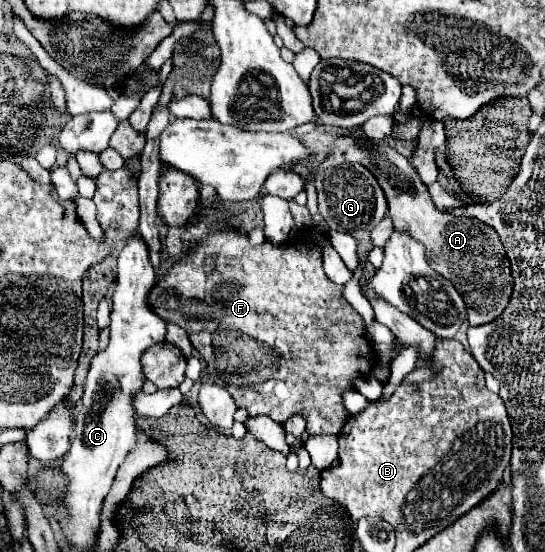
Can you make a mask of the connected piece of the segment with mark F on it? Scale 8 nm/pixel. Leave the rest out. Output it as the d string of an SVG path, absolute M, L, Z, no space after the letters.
M234 229L210 233L184 259L180 259L178 263L174 263L168 269L168 273L162 275L154 283L154 287L148 293L148 305L166 323L180 325L188 333L194 349L204 357L206 369L218 373L218 381L226 381L226 391L234 397L234 401L236 401L238 407L248 409L248 415L250 417L266 415L266 417L274 419L276 423L284 423L292 415L302 415L302 417L306 417L306 421L310 417L310 421L306 425L306 431L312 433L312 435L314 433L334 433L334 435L340 433L340 429L342 429L342 425L346 423L346 417L348 417L348 411L342 405L342 393L346 389L352 389L354 387L352 385L352 379L364 375L364 369L360 369L360 367L370 367L370 365L374 365L374 359L376 359L374 353L372 353L372 349L370 349L370 343L364 337L362 317L342 297L342 285L336 285L336 283L332 283L326 277L326 273L322 269L322 251L320 251L320 247L316 243L314 243L314 247L312 245L296 247L292 243L272 245L272 243L264 241L260 247L252 247L250 241L248 241L248 237L242 235L242 233L238 233L238 231L234 231Z

